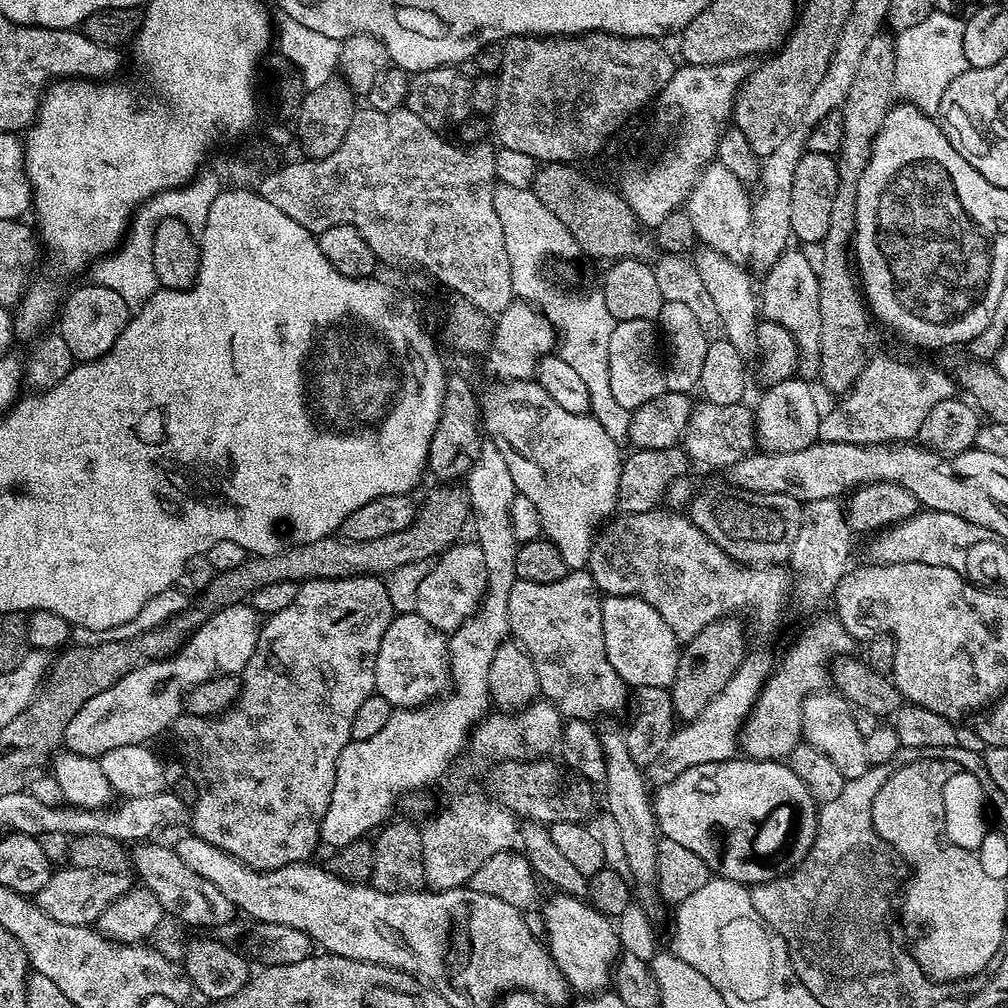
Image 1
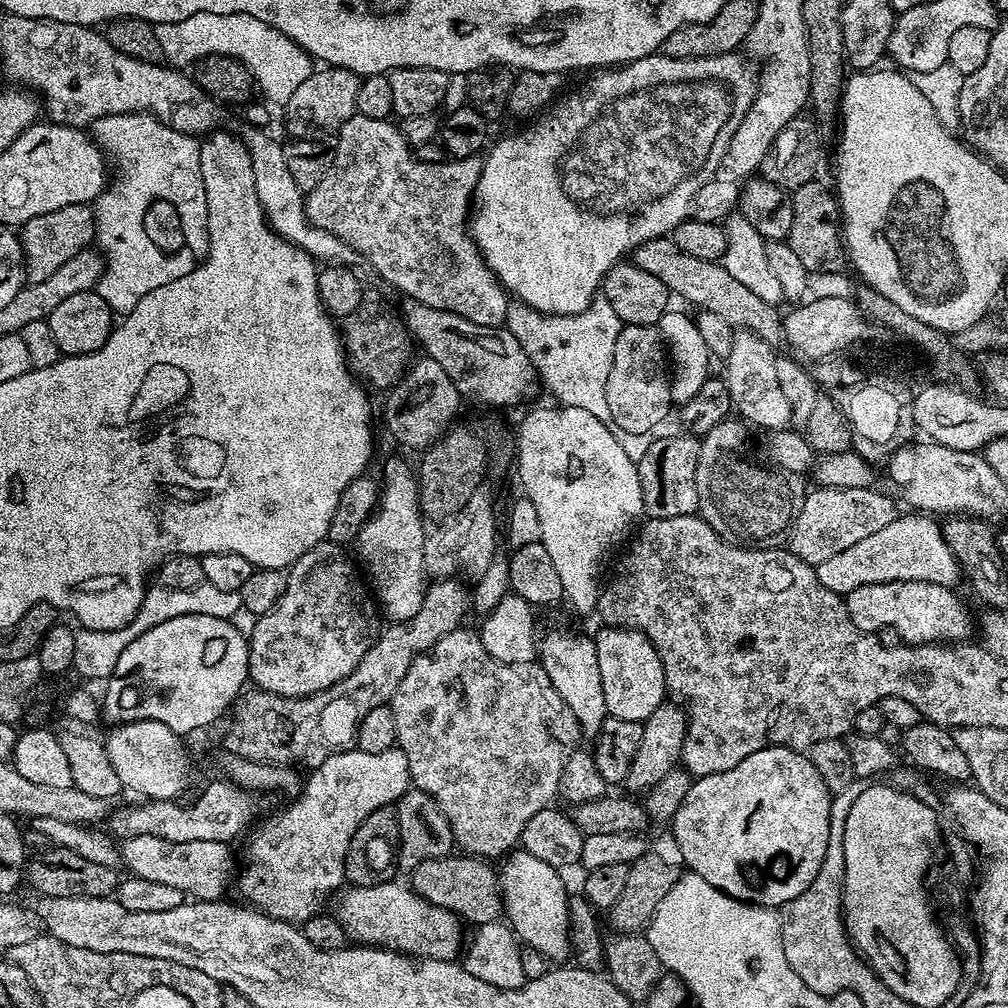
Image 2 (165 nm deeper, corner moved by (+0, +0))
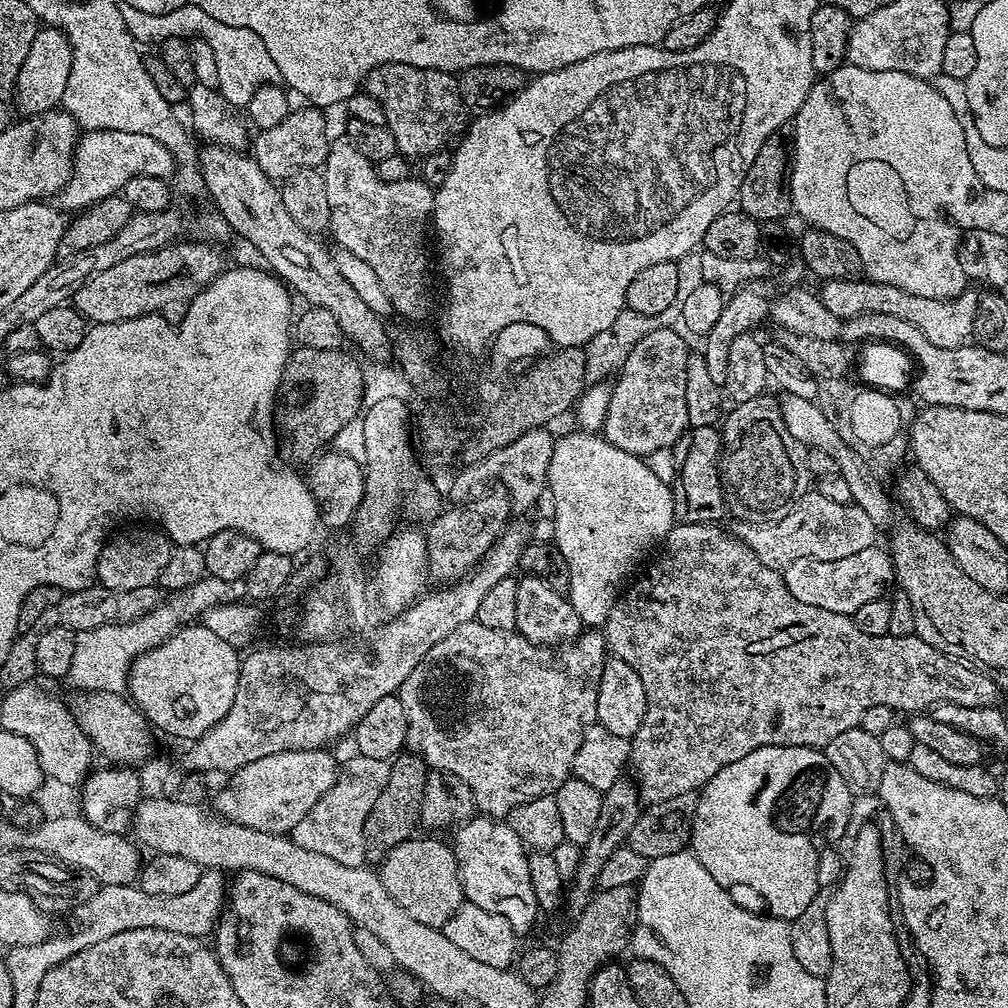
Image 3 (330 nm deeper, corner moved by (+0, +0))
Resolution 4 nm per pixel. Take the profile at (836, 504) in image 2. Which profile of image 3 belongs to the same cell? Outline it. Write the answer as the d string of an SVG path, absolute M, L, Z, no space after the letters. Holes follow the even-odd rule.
M809 490L777 520L764 523L740 522L735 525L735 535L766 566L783 570L790 562L798 562L798 558L814 558L815 560L837 560L850 558L850 554L858 554L858 550L866 550L877 543L878 530L874 522L870 522L866 510L857 504L843 504L826 498L818 490Z

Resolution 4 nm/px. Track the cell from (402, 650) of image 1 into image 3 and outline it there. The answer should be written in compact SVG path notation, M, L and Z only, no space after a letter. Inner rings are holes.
M478 623L463 624L458 630L446 634L438 646L430 646L430 654L414 666L410 678L402 682L398 693L402 706L406 709L406 722L408 723L407 747L422 756L429 769L449 772L458 778L462 778L472 791L472 803L485 816L493 818L506 818L514 806L522 806L522 802L530 802L534 798L551 796L556 793L572 776L572 763L574 754L578 754L578 746L582 742L582 734L585 727L596 718L596 703L598 702L598 686L602 682L602 670L606 659L606 645L603 631L584 630L575 640L563 645L559 650L543 644L535 644L521 636L519 632L503 632L502 630L490 630L490 626L482 626Z

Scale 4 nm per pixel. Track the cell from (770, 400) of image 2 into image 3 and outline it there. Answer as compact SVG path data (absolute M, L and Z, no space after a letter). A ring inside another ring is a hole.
M784 394L779 397L778 403L782 410L782 422L786 422L786 430L790 430L790 434L794 434L794 438L798 438L798 442L802 442L805 448L823 450L826 454L830 454L830 458L834 458L836 463L838 475L846 478L846 483L850 485L852 503L866 510L870 522L874 522L877 530L891 529L894 524L891 497L888 498L884 493L883 486L876 481L874 476L876 474L870 469L870 465L860 457L859 451L844 442L841 435L834 430L832 423L829 423L829 419L822 414L816 401Z

